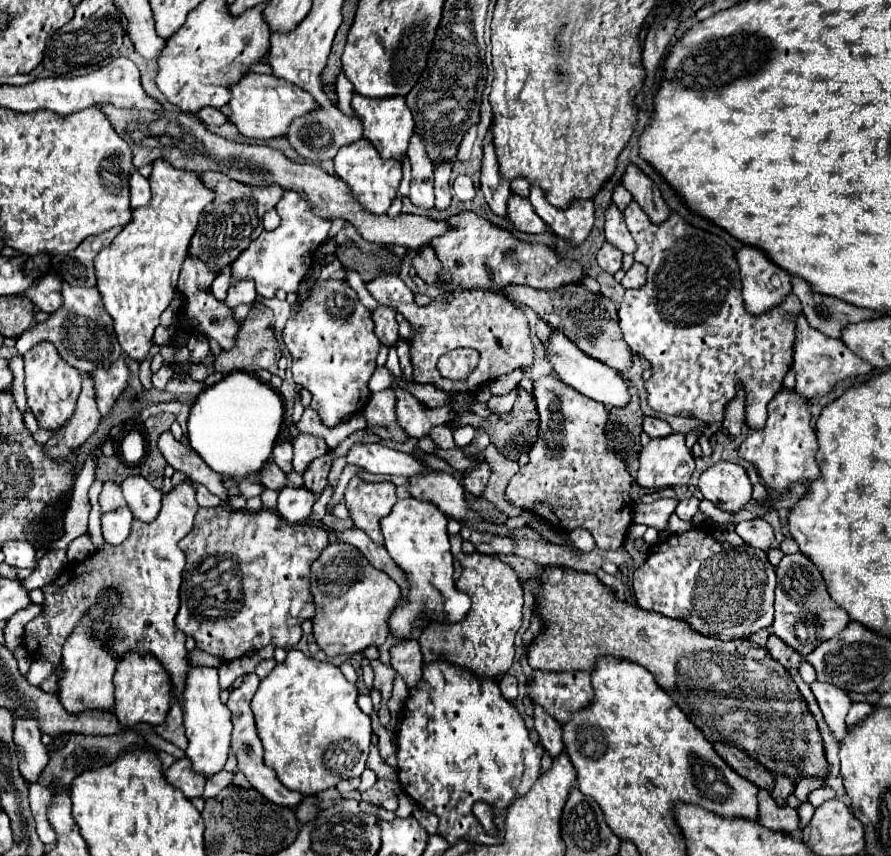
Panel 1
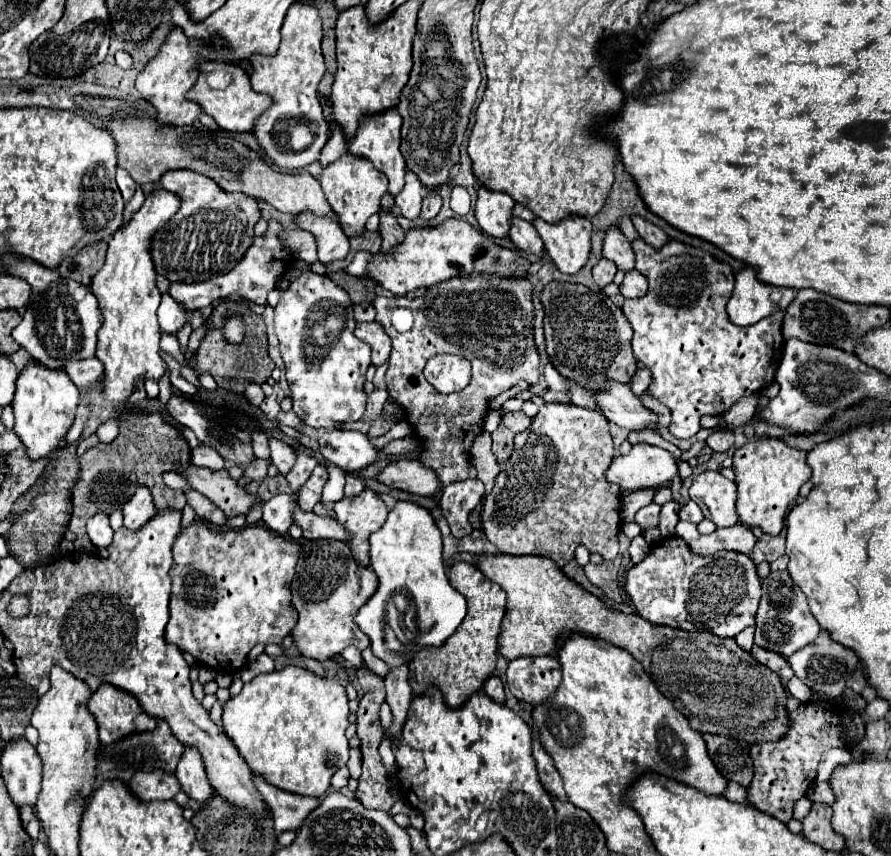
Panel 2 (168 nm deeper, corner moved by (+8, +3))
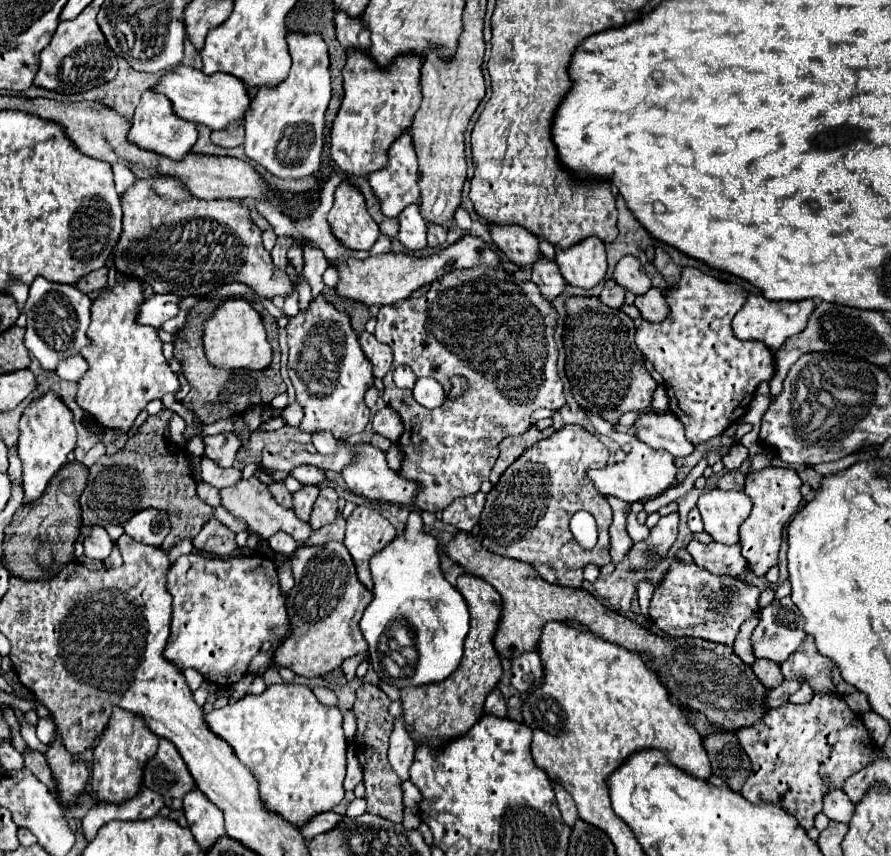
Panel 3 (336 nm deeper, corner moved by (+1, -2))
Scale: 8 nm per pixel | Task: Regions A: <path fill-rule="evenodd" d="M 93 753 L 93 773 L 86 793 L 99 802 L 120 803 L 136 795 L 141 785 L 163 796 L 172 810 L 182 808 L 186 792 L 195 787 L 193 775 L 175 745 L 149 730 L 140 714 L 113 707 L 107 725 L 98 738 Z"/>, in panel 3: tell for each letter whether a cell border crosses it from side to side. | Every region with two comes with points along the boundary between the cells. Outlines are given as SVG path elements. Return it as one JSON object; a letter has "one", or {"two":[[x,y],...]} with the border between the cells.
{"A":{"two":[[160,739],[157,742],[156,752],[143,766],[142,784]]}}

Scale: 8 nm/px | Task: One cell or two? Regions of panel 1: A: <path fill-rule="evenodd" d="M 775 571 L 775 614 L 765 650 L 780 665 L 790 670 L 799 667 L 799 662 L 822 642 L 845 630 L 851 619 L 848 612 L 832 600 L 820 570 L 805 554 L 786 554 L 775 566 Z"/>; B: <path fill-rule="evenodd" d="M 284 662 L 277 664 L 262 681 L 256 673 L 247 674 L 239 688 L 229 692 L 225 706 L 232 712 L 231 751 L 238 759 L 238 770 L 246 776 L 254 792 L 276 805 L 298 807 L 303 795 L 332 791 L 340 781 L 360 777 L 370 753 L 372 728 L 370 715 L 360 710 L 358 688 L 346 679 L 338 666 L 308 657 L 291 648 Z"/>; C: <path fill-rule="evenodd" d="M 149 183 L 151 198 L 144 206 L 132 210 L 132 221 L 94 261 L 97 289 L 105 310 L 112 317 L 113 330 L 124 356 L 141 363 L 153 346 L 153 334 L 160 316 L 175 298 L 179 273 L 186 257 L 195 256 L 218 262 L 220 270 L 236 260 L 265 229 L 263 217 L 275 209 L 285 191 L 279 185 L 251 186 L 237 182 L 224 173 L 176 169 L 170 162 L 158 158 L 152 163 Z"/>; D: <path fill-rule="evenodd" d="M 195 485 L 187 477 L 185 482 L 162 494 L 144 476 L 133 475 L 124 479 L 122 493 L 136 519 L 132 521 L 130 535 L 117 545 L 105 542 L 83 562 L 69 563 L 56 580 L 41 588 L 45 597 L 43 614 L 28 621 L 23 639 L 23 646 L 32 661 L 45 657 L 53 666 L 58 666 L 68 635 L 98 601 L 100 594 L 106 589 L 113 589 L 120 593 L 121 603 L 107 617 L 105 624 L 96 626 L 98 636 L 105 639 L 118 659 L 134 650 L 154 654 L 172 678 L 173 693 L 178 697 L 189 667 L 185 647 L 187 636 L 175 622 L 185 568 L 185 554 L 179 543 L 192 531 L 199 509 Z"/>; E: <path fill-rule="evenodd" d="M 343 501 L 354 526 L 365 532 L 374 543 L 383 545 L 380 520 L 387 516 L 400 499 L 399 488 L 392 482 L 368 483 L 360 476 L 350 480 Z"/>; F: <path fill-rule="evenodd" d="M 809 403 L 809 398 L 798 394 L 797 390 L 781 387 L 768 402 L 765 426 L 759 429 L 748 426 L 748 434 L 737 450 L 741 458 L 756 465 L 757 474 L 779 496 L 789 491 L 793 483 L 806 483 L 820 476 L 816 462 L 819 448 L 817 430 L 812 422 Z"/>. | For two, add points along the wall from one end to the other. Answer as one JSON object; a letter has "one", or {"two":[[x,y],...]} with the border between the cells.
{"A":{"two":[[771,634],[775,634],[786,644],[790,645],[803,658]]},"B":{"two":[[260,680],[251,698],[250,707],[263,750],[262,759],[287,787],[302,795]]},"C":{"two":[[199,173],[199,178],[215,195],[201,211],[188,243],[190,255]]},"D":{"two":[[163,494],[159,511],[151,521],[136,520]]},"E":"one","F":"one"}

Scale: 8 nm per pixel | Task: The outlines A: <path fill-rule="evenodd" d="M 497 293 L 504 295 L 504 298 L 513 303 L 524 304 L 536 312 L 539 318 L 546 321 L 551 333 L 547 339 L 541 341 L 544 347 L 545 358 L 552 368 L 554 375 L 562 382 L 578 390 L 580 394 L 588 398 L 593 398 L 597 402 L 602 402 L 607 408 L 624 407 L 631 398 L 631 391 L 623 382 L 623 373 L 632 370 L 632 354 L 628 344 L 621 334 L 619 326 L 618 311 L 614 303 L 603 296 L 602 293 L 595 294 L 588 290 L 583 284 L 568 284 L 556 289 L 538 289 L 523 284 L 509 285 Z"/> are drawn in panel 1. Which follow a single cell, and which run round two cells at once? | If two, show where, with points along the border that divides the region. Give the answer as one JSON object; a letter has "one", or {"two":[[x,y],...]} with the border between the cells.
{"A":{"two":[[551,329],[559,329],[589,356],[601,360],[621,374]]}}

